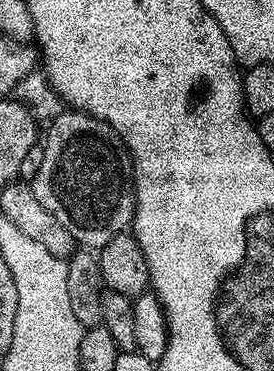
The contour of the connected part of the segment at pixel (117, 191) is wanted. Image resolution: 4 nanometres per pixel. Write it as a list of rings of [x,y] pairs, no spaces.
[[[65,109],[48,124],[49,136],[44,136],[45,156],[39,173],[31,181],[35,197],[51,209],[55,217],[71,233],[78,244],[89,249],[100,249],[111,237],[122,234],[132,224],[133,211],[137,208],[137,190],[133,188],[133,159],[125,142],[111,125],[99,121],[85,111]]]

